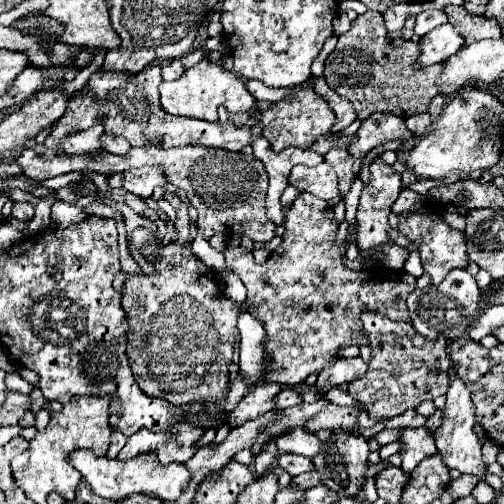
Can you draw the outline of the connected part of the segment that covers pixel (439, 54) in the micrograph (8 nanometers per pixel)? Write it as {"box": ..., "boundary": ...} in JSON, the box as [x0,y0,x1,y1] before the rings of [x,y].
{"box":[417,23,463,69],"boundary":[[[445,23],[431,33],[423,35],[419,39],[419,59],[417,59],[417,69],[419,67],[429,67],[435,63],[445,61],[453,53],[457,53],[463,47],[463,37],[453,29],[451,23]]]}

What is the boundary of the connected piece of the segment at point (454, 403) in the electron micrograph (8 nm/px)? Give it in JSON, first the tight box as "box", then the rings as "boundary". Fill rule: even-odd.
{"box":[435,375,489,481],"boundary":[[[451,375],[449,399],[443,409],[443,423],[435,431],[435,443],[437,443],[437,449],[439,449],[445,465],[449,465],[451,469],[459,469],[461,473],[473,475],[479,481],[483,481],[489,475],[489,471],[481,459],[481,439],[477,437],[473,427],[475,427],[475,413],[473,413],[471,395],[469,395],[467,387],[463,385],[463,381],[457,375]]]}

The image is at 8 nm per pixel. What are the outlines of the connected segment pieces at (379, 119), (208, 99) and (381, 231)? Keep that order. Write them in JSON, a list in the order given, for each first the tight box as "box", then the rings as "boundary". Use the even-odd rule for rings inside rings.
[{"box":[349,113,411,161],"boundary":[[[373,113],[361,121],[361,127],[355,135],[357,139],[349,145],[349,153],[359,161],[367,151],[377,145],[383,145],[393,139],[409,139],[411,131],[405,125],[405,119],[393,113]]]},{"box":[159,59,255,121],"boundary":[[[203,59],[177,81],[163,83],[159,87],[161,91],[161,107],[169,115],[181,115],[181,117],[193,117],[193,119],[205,119],[205,121],[217,121],[217,109],[223,105],[229,113],[241,113],[249,111],[255,105],[255,97],[247,91],[243,81],[229,69],[225,69],[219,63]]]},{"box":[357,159,401,249],"boundary":[[[375,159],[369,167],[369,181],[365,183],[361,197],[359,197],[359,209],[357,209],[357,247],[359,249],[371,249],[371,247],[379,247],[383,243],[387,243],[387,229],[389,229],[389,213],[391,213],[391,205],[395,203],[397,195],[401,193],[401,177],[397,173],[393,173],[393,169],[389,165],[385,165],[381,159]]]}]

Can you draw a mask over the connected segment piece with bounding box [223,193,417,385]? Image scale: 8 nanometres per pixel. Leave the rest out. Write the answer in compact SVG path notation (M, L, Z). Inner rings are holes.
M301 193L301 195L297 197L297 201L293 203L291 211L289 211L287 217L285 217L285 233L283 233L283 241L281 241L279 249L277 249L275 253L271 253L271 257L269 257L263 265L257 265L257 263L253 261L253 253L245 251L241 245L237 245L237 247L227 247L225 253L223 253L227 267L229 267L233 273L237 273L237 275L241 277L241 281L245 283L245 287L247 287L247 301L251 303L249 313L253 313L253 317L263 323L265 333L267 333L267 337L265 337L265 349L267 349L267 353L269 353L269 357L271 357L271 363L267 365L267 373L265 373L263 383L297 385L297 383L305 381L305 377L307 377L309 373L319 373L325 365L329 365L331 361L335 361L339 349L349 347L349 345L359 345L359 347L361 347L361 345L367 345L367 339L365 339L365 335L361 333L361 319L359 319L363 309L371 309L371 311L383 313L383 315L387 315L387 317L393 319L393 321L411 321L411 319L409 319L409 311L407 311L407 305L405 305L405 299L407 299L407 295L415 289L417 279L415 279L413 275L405 273L405 271L391 271L391 269L385 269L385 267L381 267L381 269L361 269L361 271L345 269L341 249L335 245L335 233L337 233L337 231L335 231L335 227L333 227L333 221L325 217L325 211L327 211L327 203L325 203L325 201L321 201L319 197L315 197L315 195L311 195L311 193Z

